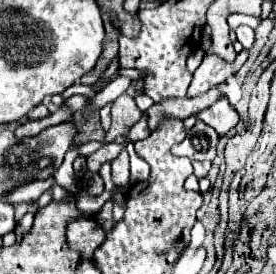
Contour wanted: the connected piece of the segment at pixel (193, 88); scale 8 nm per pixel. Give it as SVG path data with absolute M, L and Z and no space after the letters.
M208 39L202 41L200 47L202 47L202 51L204 51L206 55L204 55L200 67L198 67L198 69L194 71L194 75L192 75L192 83L190 83L190 87L188 87L188 97L202 95L202 93L206 93L208 89L216 87L218 83L224 83L226 77L234 75L234 73L244 65L244 61L248 59L248 53L242 51L242 53L236 55L236 59L234 59L232 63L226 63L226 61L220 59L218 55L208 53L208 49L210 49L210 41L208 41Z

